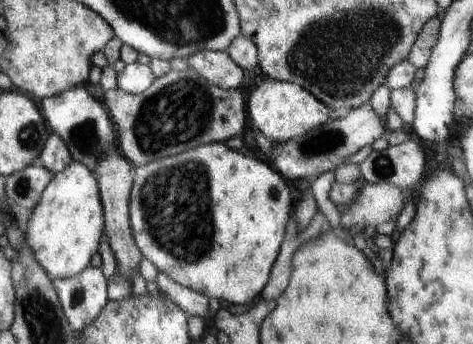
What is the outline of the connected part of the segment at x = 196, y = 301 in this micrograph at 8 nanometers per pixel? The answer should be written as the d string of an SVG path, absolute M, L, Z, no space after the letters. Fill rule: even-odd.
M158 272L155 282L160 293L166 294L182 311L190 316L208 319L210 300L205 295L182 287L162 272Z

